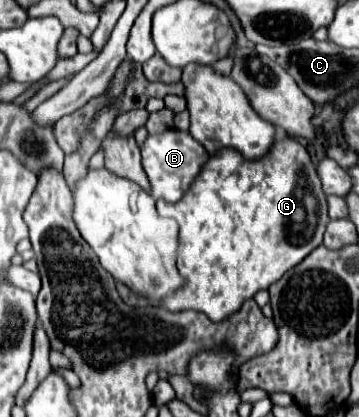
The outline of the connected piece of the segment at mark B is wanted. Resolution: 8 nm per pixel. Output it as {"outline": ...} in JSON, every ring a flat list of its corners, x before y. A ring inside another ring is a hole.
{"outline":[[165,131,159,135,149,135,143,149,143,169,151,181,151,195,153,199,165,199,169,203,175,203,183,197,183,193,189,189,191,181,201,171,203,163,209,159,209,153,203,149,201,143,197,143,189,131]]}

